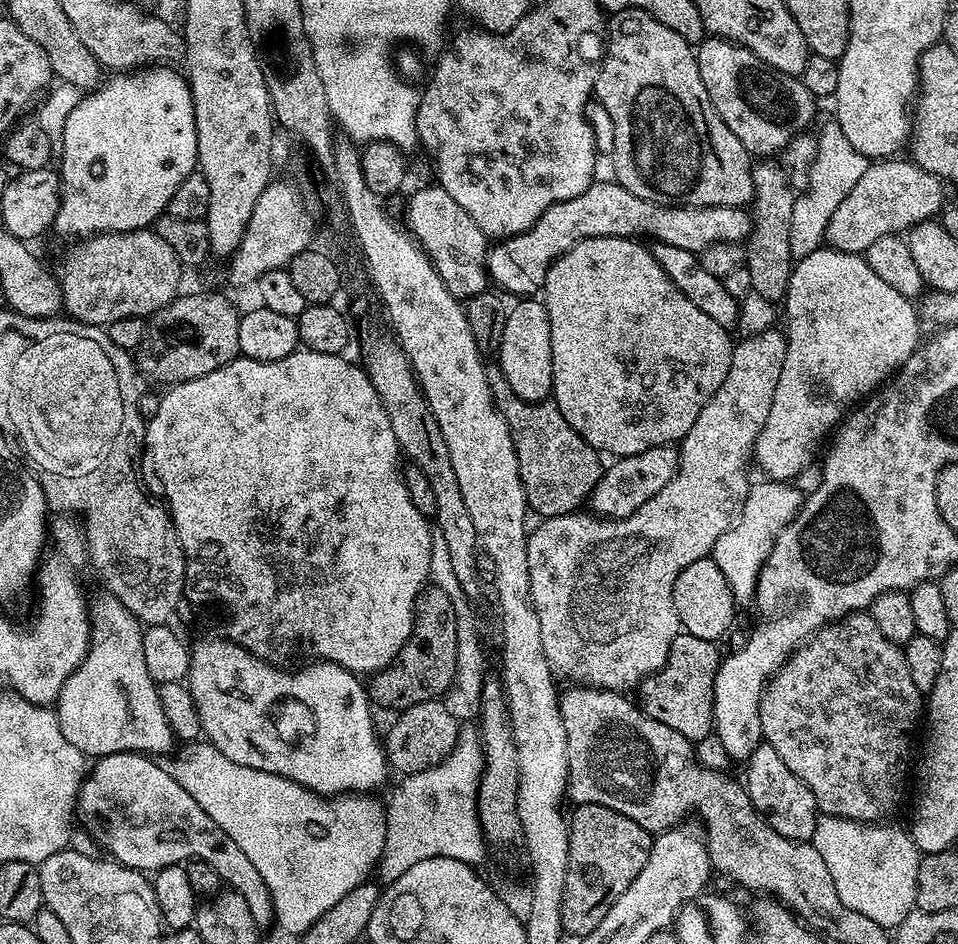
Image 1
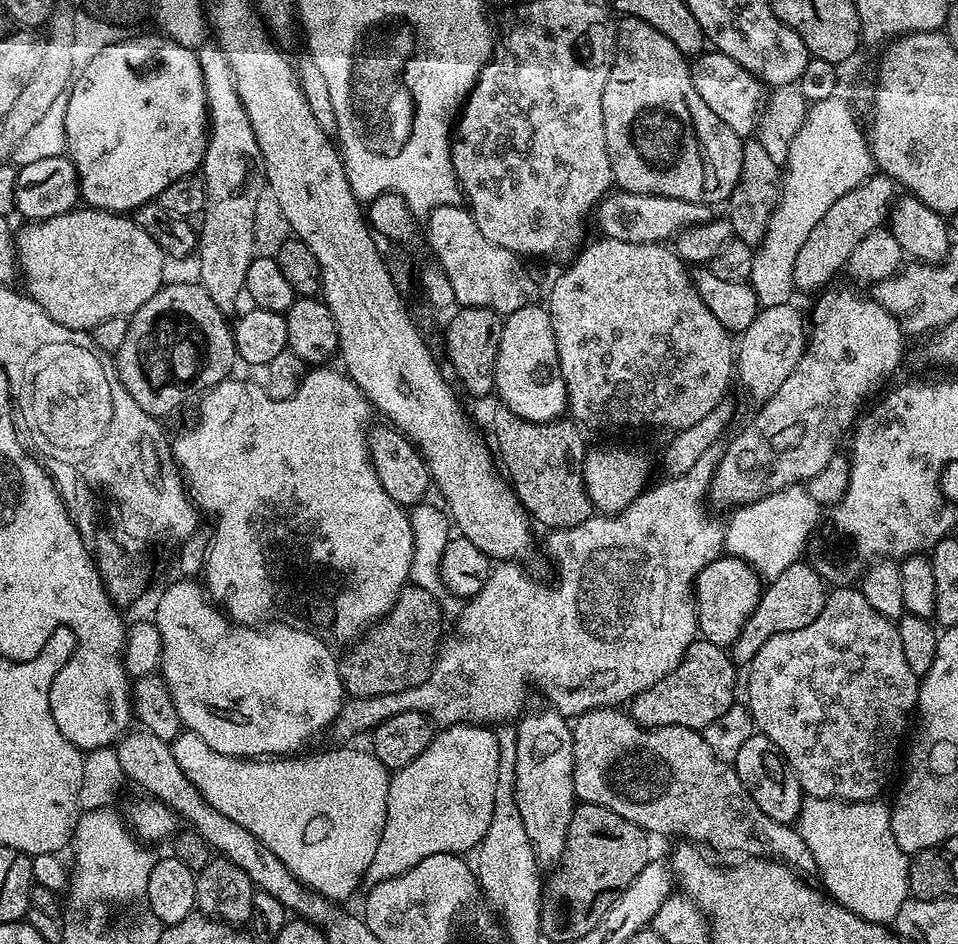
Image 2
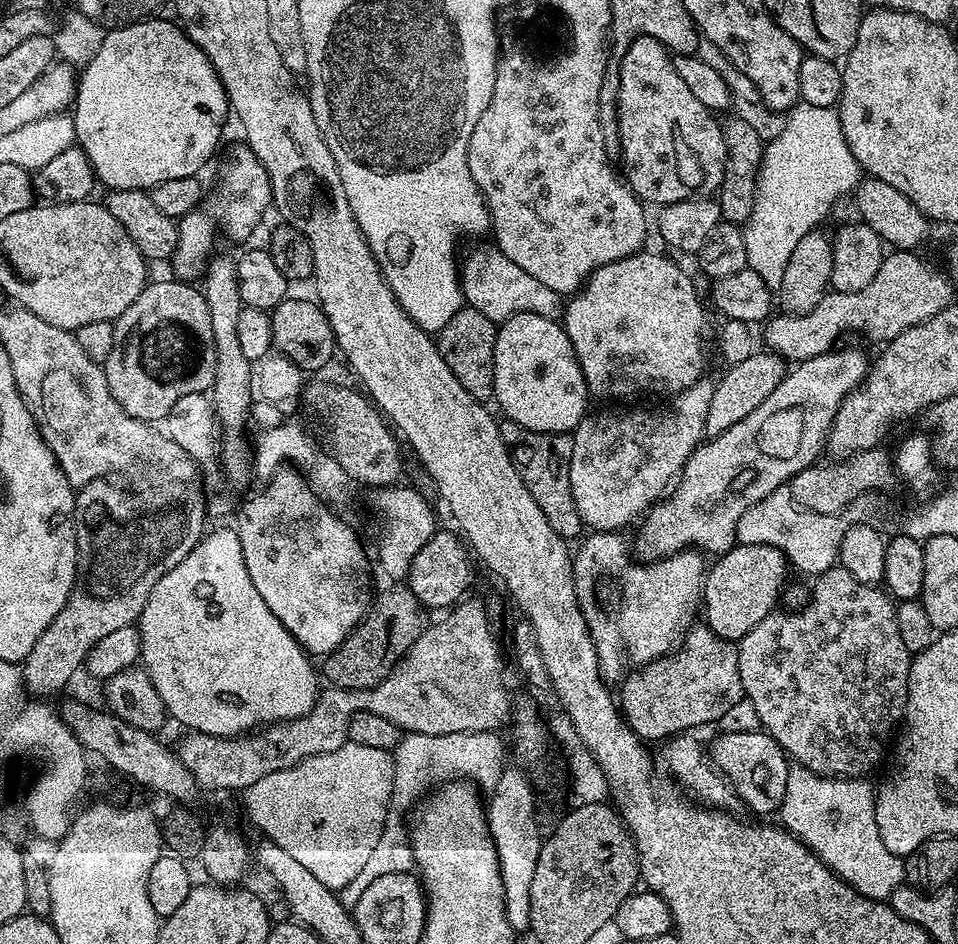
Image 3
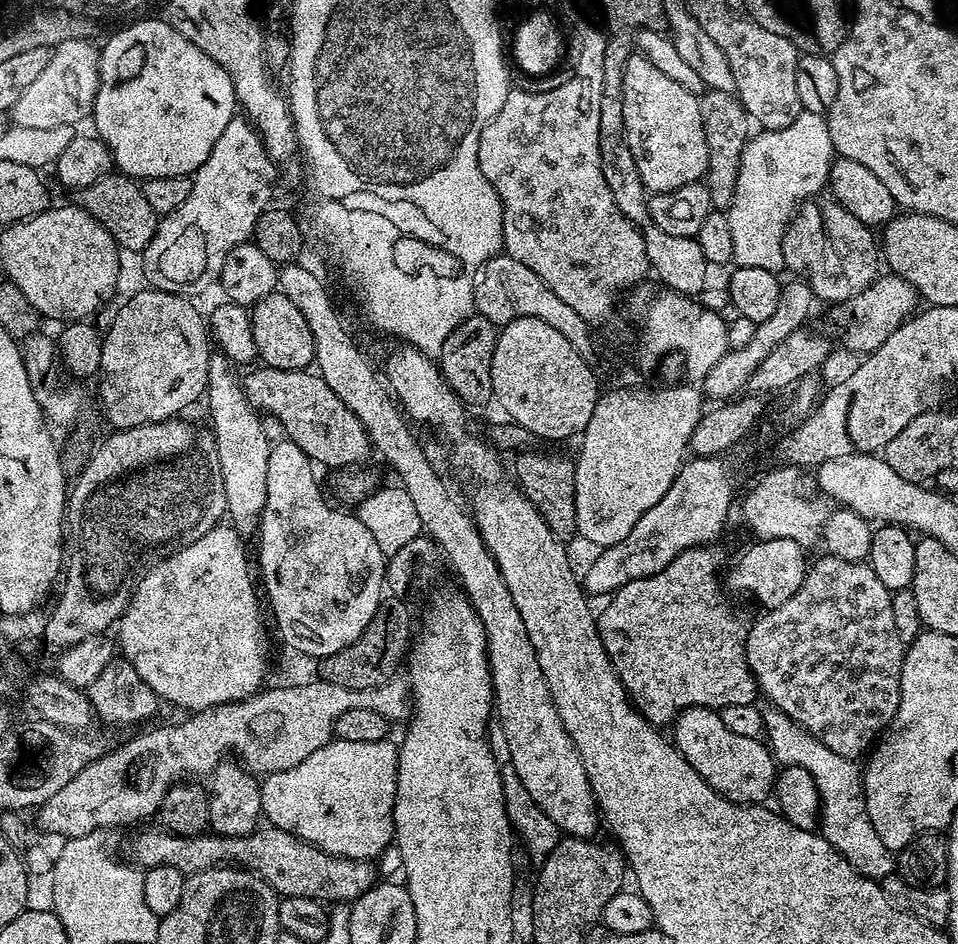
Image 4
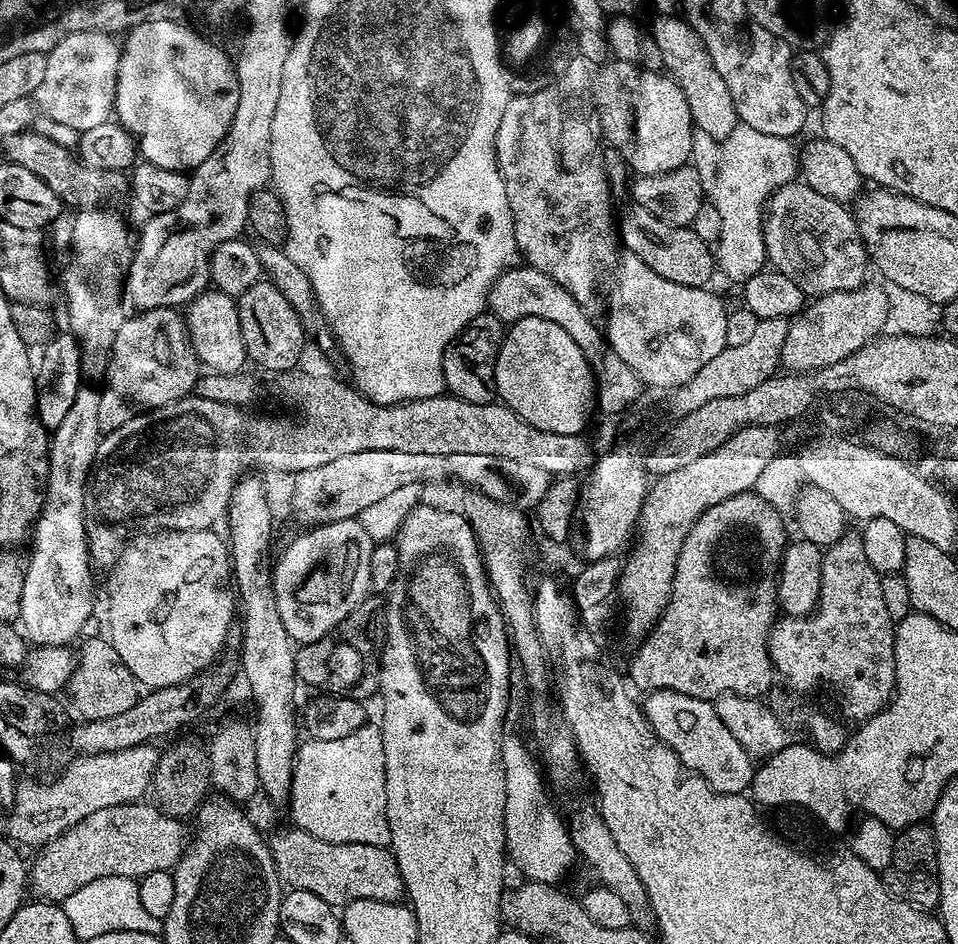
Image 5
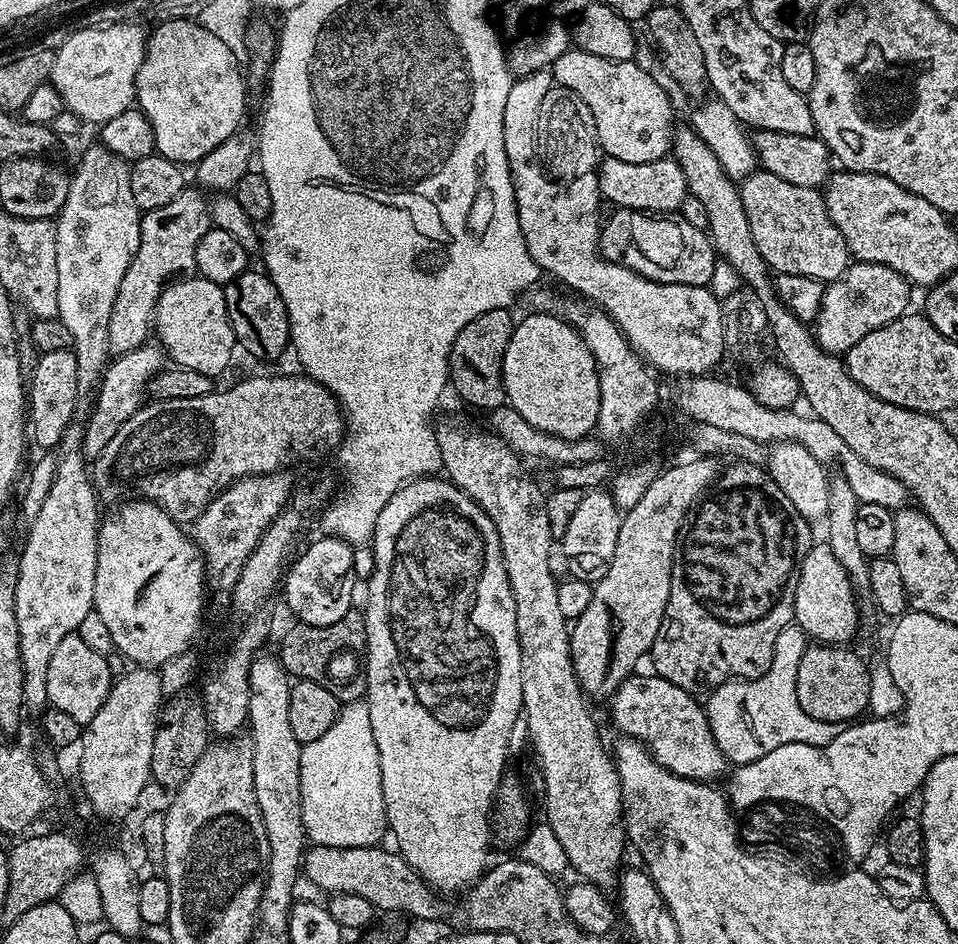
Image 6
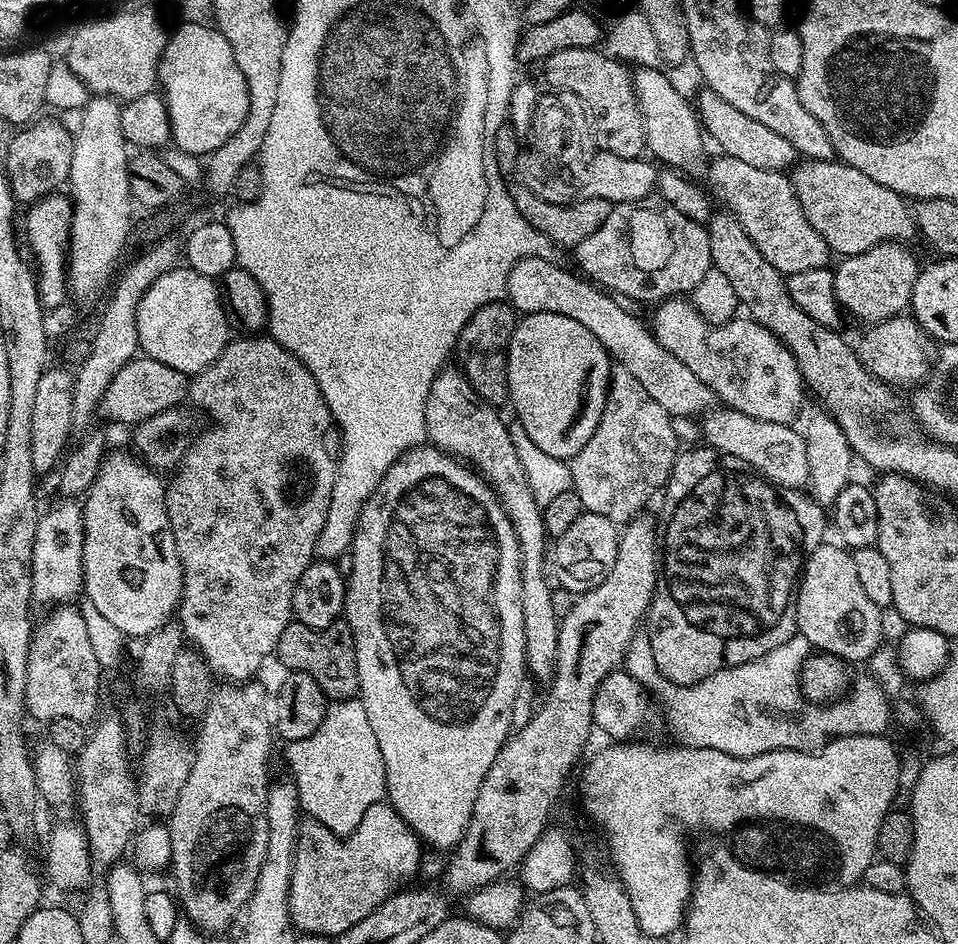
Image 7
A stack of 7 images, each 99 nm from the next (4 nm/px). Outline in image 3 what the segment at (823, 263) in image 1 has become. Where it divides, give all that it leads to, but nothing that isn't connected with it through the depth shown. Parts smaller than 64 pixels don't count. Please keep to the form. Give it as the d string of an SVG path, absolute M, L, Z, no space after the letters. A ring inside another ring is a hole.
M837 347L826 354L818 354L809 360L799 361L796 368L785 375L778 386L774 386L774 394L758 406L742 422L734 422L730 430L705 439L690 454L684 463L674 487L663 498L656 501L643 517L640 529L634 540L634 554L637 559L664 560L675 552L696 549L701 553L723 554L729 552L737 543L736 527L738 518L750 510L766 494L785 487L789 480L802 470L817 463L821 459L820 451L825 451L828 443L828 432L834 422L834 414L838 414L838 406L855 388L861 387L870 367L869 357L864 357L856 348Z

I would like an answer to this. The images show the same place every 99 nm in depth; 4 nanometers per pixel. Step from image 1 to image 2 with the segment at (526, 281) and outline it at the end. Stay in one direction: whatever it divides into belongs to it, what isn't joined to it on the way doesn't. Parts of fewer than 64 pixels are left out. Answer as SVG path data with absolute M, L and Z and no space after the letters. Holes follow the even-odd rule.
M613 190L600 201L594 212L594 221L600 227L599 235L610 240L638 242L639 244L663 244L671 241L682 230L713 219L713 205L702 202L686 202L682 198L647 196L637 192Z

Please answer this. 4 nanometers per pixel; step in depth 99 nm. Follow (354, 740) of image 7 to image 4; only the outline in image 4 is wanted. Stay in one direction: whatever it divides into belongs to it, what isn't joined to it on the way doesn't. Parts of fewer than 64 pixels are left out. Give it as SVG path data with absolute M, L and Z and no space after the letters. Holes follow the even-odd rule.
M385 738L378 742L346 742L333 739L326 746L314 750L310 758L298 762L290 770L270 772L260 786L260 811L263 819L273 828L294 834L307 844L321 848L342 858L372 860L379 857L393 843L392 811L396 805L395 743Z

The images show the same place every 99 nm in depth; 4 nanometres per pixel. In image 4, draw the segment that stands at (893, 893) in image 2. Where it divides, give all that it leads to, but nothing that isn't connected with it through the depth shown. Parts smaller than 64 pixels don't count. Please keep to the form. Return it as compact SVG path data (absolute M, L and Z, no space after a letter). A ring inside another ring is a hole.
M773 706L765 707L763 714L764 736L777 765L784 768L804 768L814 778L816 795L820 797L818 828L828 839L830 846L863 876L880 882L885 876L893 875L894 854L884 845L882 838L878 838L876 821L868 812L861 765L855 759L830 750L830 746L814 738L801 724L794 722L790 714Z

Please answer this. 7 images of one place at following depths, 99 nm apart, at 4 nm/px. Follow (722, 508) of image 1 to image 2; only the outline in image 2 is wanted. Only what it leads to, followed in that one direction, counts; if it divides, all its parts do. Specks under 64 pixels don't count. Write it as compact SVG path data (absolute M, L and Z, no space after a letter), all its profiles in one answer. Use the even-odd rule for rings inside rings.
M789 302L782 306L761 308L760 313L754 318L754 322L750 322L750 326L746 326L746 330L739 333L738 343L734 348L734 376L738 384L741 384L756 399L756 402L768 400L774 394L774 390L778 390L778 386L782 386L782 382L786 382L786 378L790 378L794 366L798 366L804 353L806 316L805 313L803 316L794 305L795 303ZM715 451L704 452L690 470L681 476L664 478L661 484L653 483L647 490L641 492L640 496L630 506L615 514L593 514L586 522L569 528L557 528L549 531L548 552L556 563L556 585L551 588L548 584L539 584L531 580L526 573L520 569L521 565L516 562L500 562L491 569L487 582L482 586L476 596L471 597L463 605L458 617L458 623L464 627L464 632L452 636L441 643L437 653L436 662L432 666L432 673L418 687L411 688L405 692L388 692L385 696L369 696L367 698L352 698L345 703L336 715L334 733L337 741L348 742L351 736L356 736L360 731L377 728L382 722L386 722L394 714L399 712L421 712L428 717L436 726L447 726L449 724L479 724L485 726L497 726L505 722L512 722L525 711L524 695L528 692L528 683L533 680L546 695L549 696L551 707L555 708L565 718L575 718L584 712L595 708L615 708L627 705L635 700L638 694L650 690L666 674L673 672L678 662L686 654L686 650L698 638L696 627L696 601L694 599L694 585L698 574L710 562L714 562L724 552L724 524L716 521L708 513L709 505L706 501L710 496L712 487L712 475L716 469L718 459Z

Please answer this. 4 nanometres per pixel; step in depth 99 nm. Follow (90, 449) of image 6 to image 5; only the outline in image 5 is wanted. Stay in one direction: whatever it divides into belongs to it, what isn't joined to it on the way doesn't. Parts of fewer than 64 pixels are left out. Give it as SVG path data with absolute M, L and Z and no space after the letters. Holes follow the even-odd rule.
M155 308L145 312L137 311L132 315L124 319L118 330L118 338L114 338L110 362L102 381L98 402L98 426L101 433L118 430L118 426L126 426L130 418L184 399L195 389L202 375L202 365L188 337L188 321L177 309Z

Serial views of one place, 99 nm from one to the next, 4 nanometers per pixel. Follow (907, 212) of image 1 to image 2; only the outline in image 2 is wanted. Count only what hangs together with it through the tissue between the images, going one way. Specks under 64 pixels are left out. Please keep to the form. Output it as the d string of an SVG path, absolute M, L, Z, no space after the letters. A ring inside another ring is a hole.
M873 174L864 180L850 194L842 194L830 210L818 221L818 226L810 230L802 250L798 250L798 258L794 261L794 289L804 292L819 293L827 289L832 278L845 271L850 254L854 254L854 246L866 238L875 228L881 227L890 215L890 209L897 199L898 185L883 174Z

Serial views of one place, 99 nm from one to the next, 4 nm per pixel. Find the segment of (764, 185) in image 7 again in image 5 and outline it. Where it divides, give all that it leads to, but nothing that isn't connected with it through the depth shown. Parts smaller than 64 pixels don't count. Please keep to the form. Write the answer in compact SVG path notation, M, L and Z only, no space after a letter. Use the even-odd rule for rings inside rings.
M793 182L782 186L770 197L764 205L764 241L768 251L768 264L775 271L797 280L806 294L817 297L865 287L864 275L870 272L870 261L855 215L834 198L818 194L818 190L809 184Z

